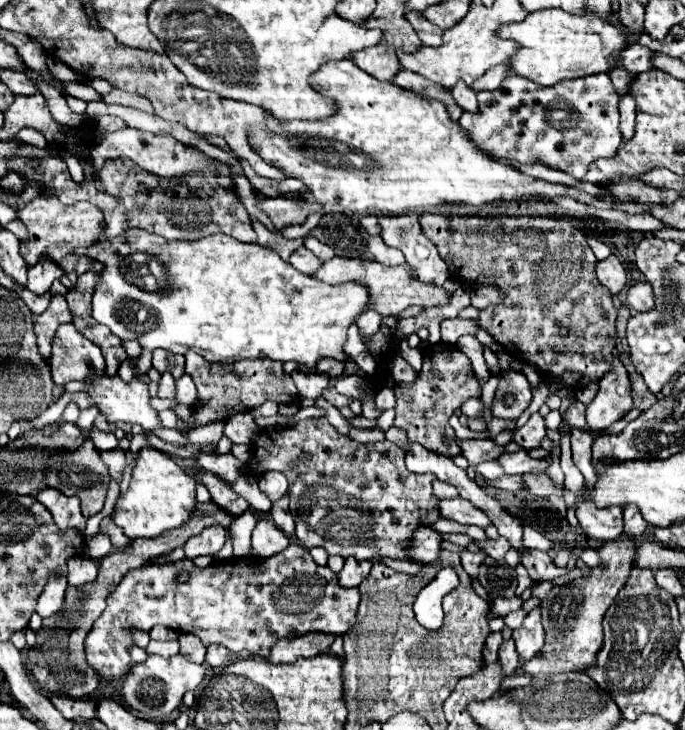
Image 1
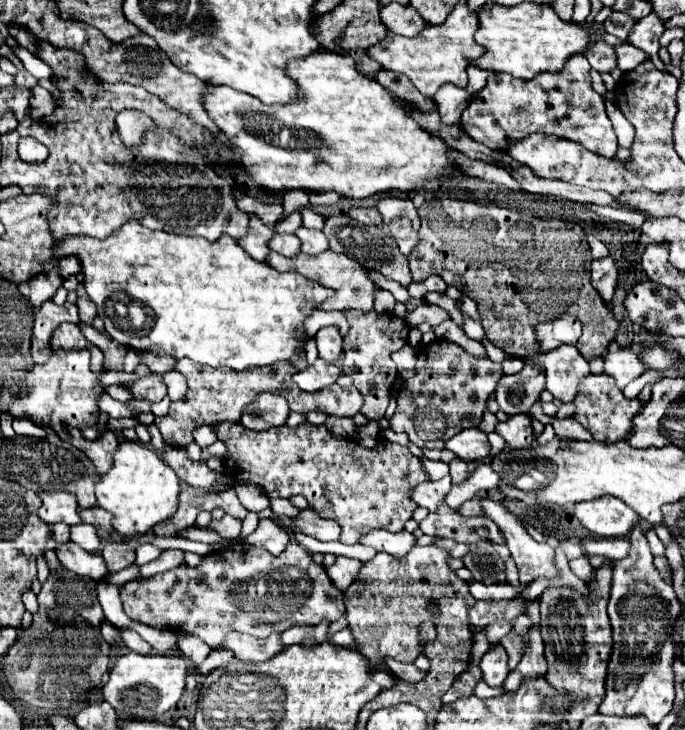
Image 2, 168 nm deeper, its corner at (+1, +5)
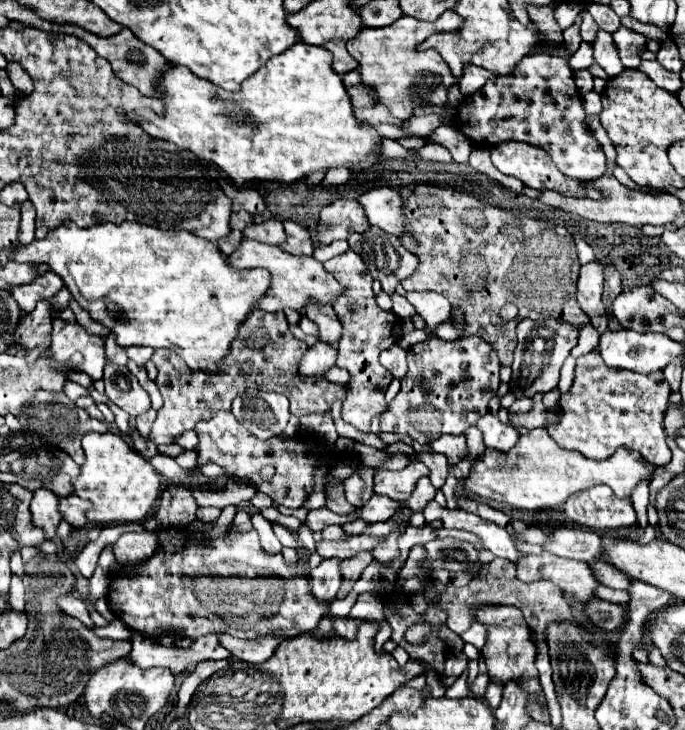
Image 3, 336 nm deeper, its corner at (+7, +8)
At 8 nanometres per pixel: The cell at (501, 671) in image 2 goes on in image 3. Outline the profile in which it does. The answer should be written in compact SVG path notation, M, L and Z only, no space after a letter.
M481 657L481 659L479 659L479 677L475 679L475 683L473 683L473 687L471 687L473 695L475 695L475 697L483 697L483 695L485 695L485 689L487 689L487 685L489 685L487 665L483 663L483 657Z

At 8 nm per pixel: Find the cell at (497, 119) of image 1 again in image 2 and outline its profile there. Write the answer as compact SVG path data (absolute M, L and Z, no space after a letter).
M573 54L559 72L537 74L533 80L513 78L511 74L491 74L487 86L477 92L461 116L461 128L479 144L491 150L507 150L509 142L517 142L533 132L553 134L573 140L587 150L613 158L617 152L617 136L605 114L603 98L591 90L589 62L581 54Z

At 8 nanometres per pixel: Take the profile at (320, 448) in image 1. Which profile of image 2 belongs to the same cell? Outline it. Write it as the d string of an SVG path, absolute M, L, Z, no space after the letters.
M219 422L213 428L217 440L227 446L223 460L237 482L259 484L269 498L305 496L321 518L335 520L341 526L339 540L343 544L357 544L373 528L401 532L417 508L409 502L409 490L417 482L429 480L421 468L421 460L405 446L379 442L369 450L353 438L335 436L325 426L309 422L297 428L281 426L281 430L265 432L245 430L241 422Z

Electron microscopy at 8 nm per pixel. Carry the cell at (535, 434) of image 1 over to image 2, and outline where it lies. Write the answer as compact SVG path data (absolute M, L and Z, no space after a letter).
M517 414L505 422L499 422L495 426L495 432L507 442L509 448L531 448L531 418L525 414Z

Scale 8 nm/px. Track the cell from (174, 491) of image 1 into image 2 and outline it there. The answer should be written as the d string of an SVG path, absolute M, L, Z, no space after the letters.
M121 442L113 454L113 466L109 472L99 476L95 484L97 506L113 514L113 528L121 536L147 534L155 524L171 518L177 512L179 478L161 460L155 450L145 448L139 442Z

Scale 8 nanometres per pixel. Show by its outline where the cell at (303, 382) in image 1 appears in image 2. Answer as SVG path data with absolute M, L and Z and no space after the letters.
M321 358L315 360L315 364L307 366L305 370L297 372L293 376L293 380L297 382L297 386L305 392L317 392L317 390L323 390L327 386L331 386L337 378L339 378L341 370L335 366L335 364L329 364Z

